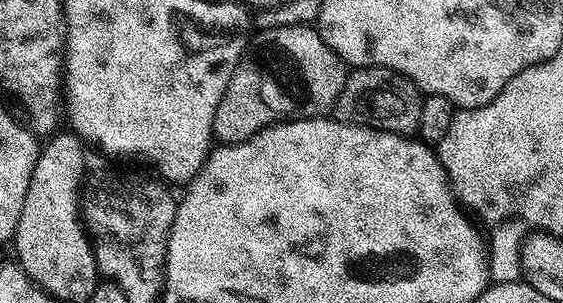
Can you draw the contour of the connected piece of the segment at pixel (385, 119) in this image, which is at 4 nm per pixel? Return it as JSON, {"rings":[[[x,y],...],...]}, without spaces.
{"rings":[[[352,67],[335,103],[333,116],[346,124],[360,124],[411,138],[419,131],[422,101],[423,96],[415,83],[400,72],[394,72],[391,68]]]}

